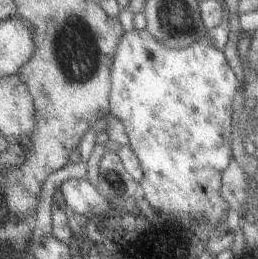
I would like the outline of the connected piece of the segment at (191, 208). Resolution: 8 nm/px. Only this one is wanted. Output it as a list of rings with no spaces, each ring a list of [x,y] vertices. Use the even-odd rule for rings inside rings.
[[[131,29],[125,31],[117,41],[117,46],[113,53],[112,63],[109,69],[110,91],[108,92],[108,114],[111,114],[111,117],[123,123],[124,131],[128,138],[127,146],[133,151],[134,156],[137,157],[139,161],[142,170],[141,178],[137,181],[140,204],[147,204],[147,202],[149,202],[149,206],[151,206],[153,210],[159,210],[159,212],[163,212],[163,214],[169,214],[169,216],[173,216],[173,218],[183,218],[183,220],[189,220],[191,222],[201,220],[214,228],[219,222],[225,222],[225,214],[229,209],[229,206],[223,201],[223,198],[219,194],[219,187],[221,173],[227,168],[227,164],[231,162],[231,102],[240,82],[237,81],[238,78],[235,77],[233,70],[227,64],[227,60],[223,53],[210,44],[206,32],[199,34],[199,36],[195,38],[196,41],[190,43],[189,46],[176,49],[163,46],[156,40],[157,39],[150,35],[145,29]]]

